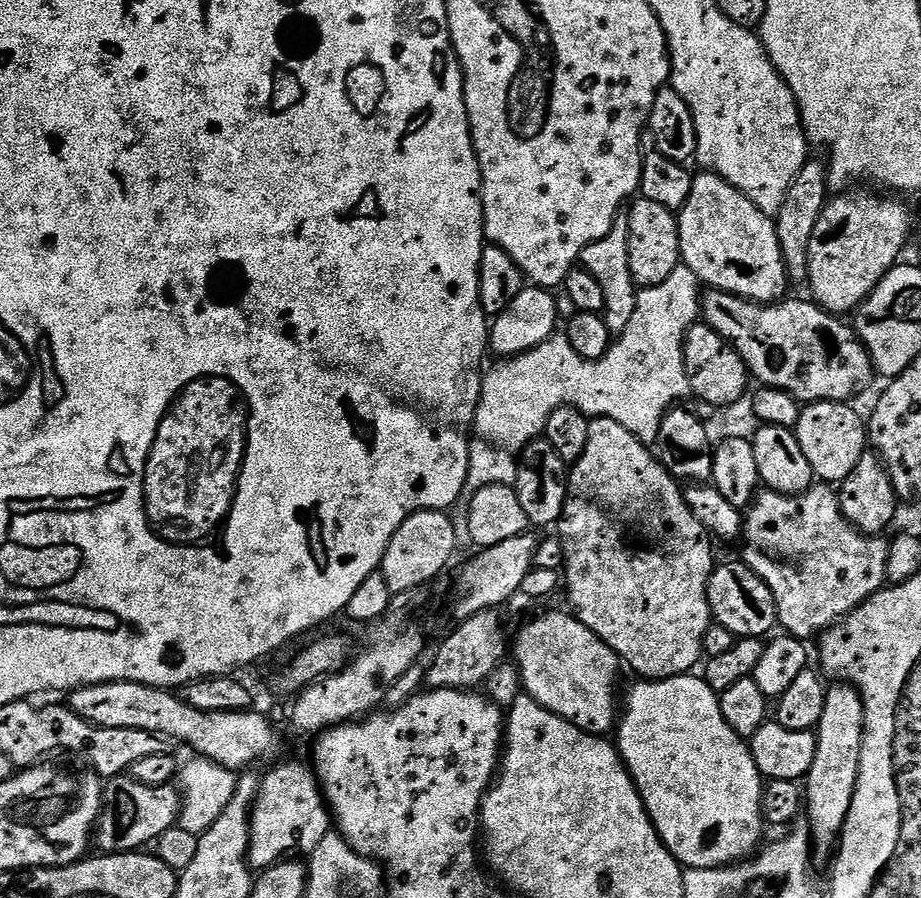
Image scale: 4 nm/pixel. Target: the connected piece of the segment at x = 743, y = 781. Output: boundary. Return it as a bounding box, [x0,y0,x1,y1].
[614,674,766,870]

